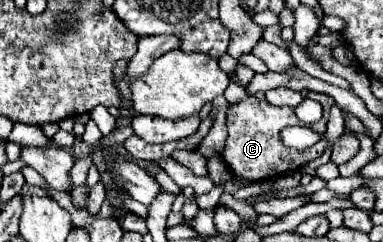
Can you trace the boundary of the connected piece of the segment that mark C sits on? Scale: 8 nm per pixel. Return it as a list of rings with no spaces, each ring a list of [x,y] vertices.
[[[309,91],[306,94],[307,98],[320,102],[322,104],[322,118],[318,122],[312,124],[312,130],[316,130],[322,138],[306,148],[306,150],[294,150],[294,148],[286,148],[280,140],[280,132],[286,128],[286,126],[304,126],[296,114],[294,114],[294,108],[290,106],[272,106],[268,100],[258,100],[254,96],[248,96],[244,98],[242,102],[238,104],[232,104],[226,112],[226,130],[228,130],[228,136],[226,136],[226,142],[224,142],[224,150],[222,150],[222,158],[226,160],[228,168],[232,170],[232,176],[234,178],[244,178],[248,182],[258,182],[258,180],[268,180],[272,176],[276,176],[278,172],[290,172],[290,170],[298,170],[302,166],[306,166],[308,162],[316,160],[316,156],[322,156],[328,148],[328,140],[326,140],[326,122],[328,122],[328,114],[330,114],[330,108],[334,104],[334,100],[326,94],[321,94],[314,91]]]

